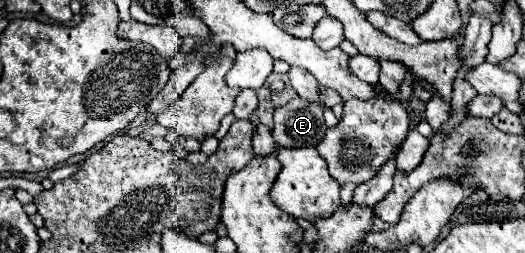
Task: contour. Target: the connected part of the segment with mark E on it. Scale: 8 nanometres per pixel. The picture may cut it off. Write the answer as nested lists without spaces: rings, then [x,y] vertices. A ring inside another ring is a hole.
[[[292,99],[274,113],[274,141],[278,147],[316,147],[326,135],[320,103]]]

